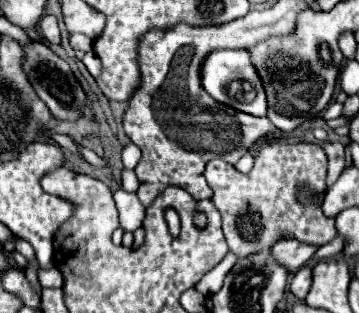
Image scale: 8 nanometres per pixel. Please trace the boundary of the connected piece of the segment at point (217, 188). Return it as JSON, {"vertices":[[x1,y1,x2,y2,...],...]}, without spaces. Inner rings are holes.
{"vertices":[[266,144,260,148,254,168,248,174,238,172,224,160,206,164,204,178,212,188,212,202,222,214,222,228,230,252,238,258,270,250,278,240,292,236,298,242,322,246,336,238,332,218,326,218,320,208,300,208,296,186,305,183,312,194,326,190,328,156,320,144]]}

